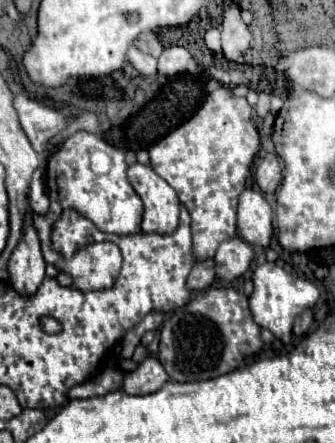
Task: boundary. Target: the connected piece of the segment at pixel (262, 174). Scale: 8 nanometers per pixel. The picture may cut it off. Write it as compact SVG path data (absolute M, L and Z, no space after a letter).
M268 153L262 157L260 165L256 167L256 183L262 193L274 193L282 183L282 169L278 157Z

